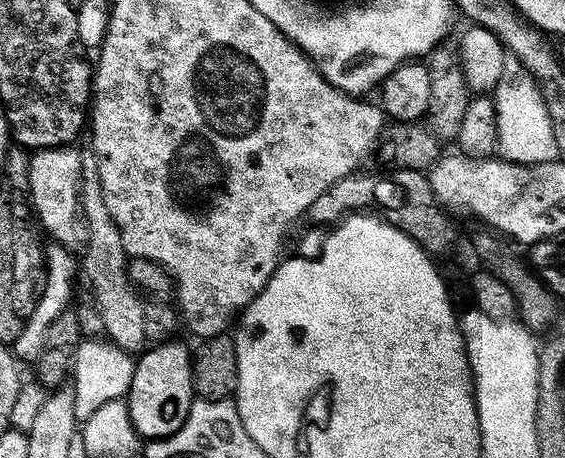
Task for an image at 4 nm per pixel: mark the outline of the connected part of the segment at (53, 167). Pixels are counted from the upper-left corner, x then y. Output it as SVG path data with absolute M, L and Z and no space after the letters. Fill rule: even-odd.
M65 146L56 148L41 148L31 153L32 161L28 164L28 188L27 195L32 200L31 211L38 221L39 227L45 233L53 236L55 243L61 248L69 250L83 249L88 240L88 228L84 221L84 215L80 207L80 184L81 184L81 153L75 152L75 147Z

